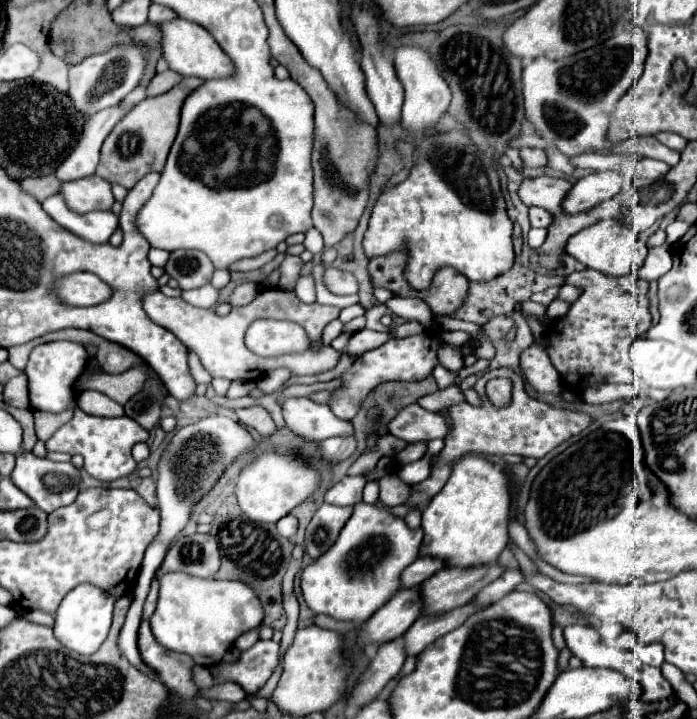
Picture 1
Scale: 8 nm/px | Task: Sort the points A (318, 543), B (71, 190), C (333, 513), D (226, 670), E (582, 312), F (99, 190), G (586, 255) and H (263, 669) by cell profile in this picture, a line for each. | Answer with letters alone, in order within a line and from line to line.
A C
B F
D H
E
G

